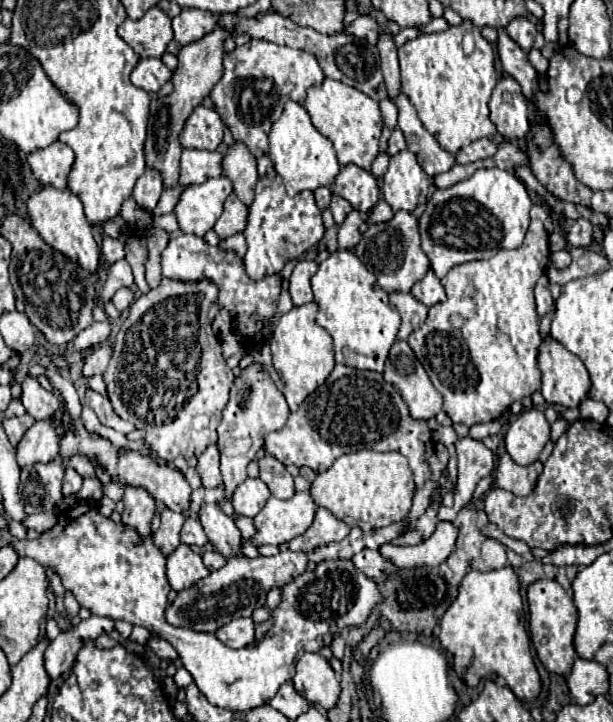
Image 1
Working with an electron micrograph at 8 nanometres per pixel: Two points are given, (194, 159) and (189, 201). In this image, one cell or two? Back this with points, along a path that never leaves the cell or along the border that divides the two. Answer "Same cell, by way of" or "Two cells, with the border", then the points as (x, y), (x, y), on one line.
Two cells, with the border (184, 188), (190, 184), (204, 183), (205, 181), (208, 181), (210, 178), (221, 177), (221, 175), (223, 174)

